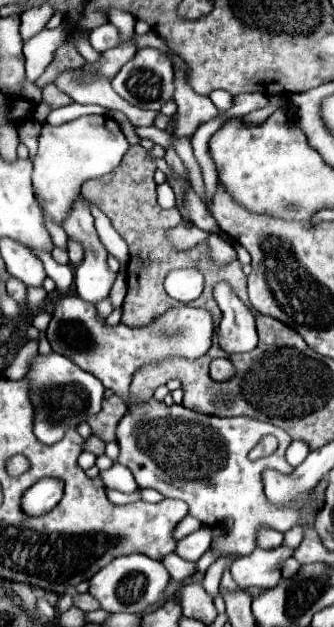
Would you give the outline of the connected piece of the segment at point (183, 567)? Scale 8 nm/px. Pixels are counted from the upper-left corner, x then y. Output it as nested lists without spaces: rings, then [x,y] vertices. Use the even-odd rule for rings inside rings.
[[[174,553],[174,555],[166,555],[166,557],[162,559],[162,563],[164,563],[166,571],[170,573],[170,577],[172,577],[174,581],[182,581],[182,579],[190,577],[190,575],[196,571],[196,565],[194,565],[194,563],[184,561],[184,559],[178,557],[176,553]]]

